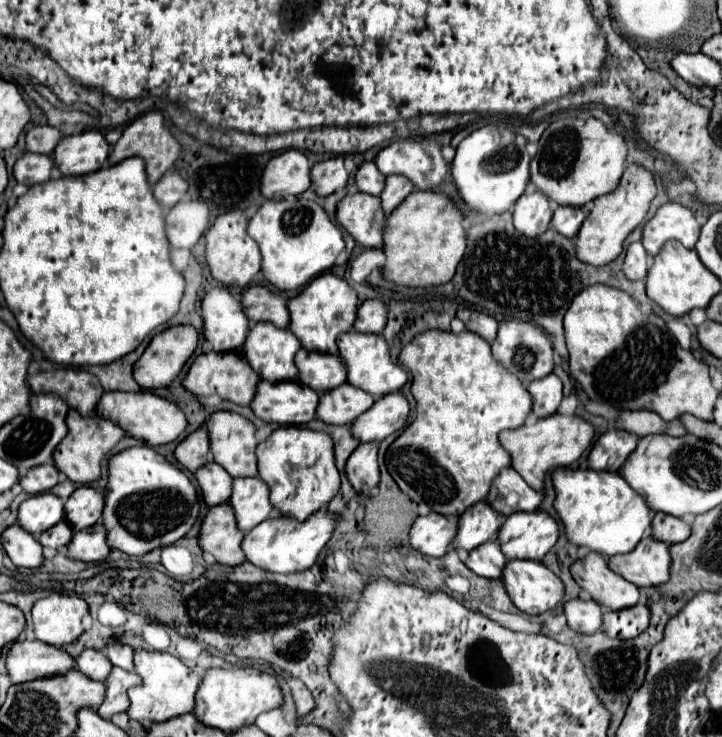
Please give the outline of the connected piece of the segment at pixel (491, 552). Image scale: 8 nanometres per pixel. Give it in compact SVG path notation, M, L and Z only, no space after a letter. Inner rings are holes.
M490 540L488 544L474 548L466 560L466 566L480 574L482 578L500 578L502 570L506 566L508 558L504 556L500 542L498 540Z

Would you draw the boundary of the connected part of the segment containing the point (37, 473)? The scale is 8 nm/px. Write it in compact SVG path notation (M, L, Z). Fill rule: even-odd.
M42 464L36 468L30 468L26 476L20 478L20 486L28 494L42 494L52 490L60 480L60 472L54 464Z

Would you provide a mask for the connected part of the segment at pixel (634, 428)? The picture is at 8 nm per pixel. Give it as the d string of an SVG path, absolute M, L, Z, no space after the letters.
M626 410L618 418L618 428L628 430L636 436L648 436L648 434L670 434L670 436L684 436L686 428L680 420L672 420L672 424L660 420L656 412L648 410Z

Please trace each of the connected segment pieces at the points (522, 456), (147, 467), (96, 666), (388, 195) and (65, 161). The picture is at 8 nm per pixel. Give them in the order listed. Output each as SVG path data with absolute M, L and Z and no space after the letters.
M562 414L540 418L532 426L520 426L516 430L500 432L500 444L512 456L512 468L536 490L542 490L542 480L546 476L546 470L576 462L586 452L592 438L594 438L594 428L590 422L586 422L580 416L562 416Z
M134 446L108 462L106 510L102 524L108 530L108 546L128 556L144 556L154 548L184 538L200 516L200 500L190 478L150 446Z
M86 648L74 660L76 660L76 668L92 680L106 680L108 672L112 670L112 664L108 664L104 652L100 652L100 650Z
M388 176L386 178L386 188L380 194L380 200L384 202L384 212L392 212L396 210L404 198L414 192L414 184L406 178L406 176Z
M84 130L82 134L72 134L60 140L60 144L54 150L54 160L56 160L58 170L64 176L84 176L88 172L100 170L106 164L108 154L110 154L110 144L106 142L104 134L98 130Z

